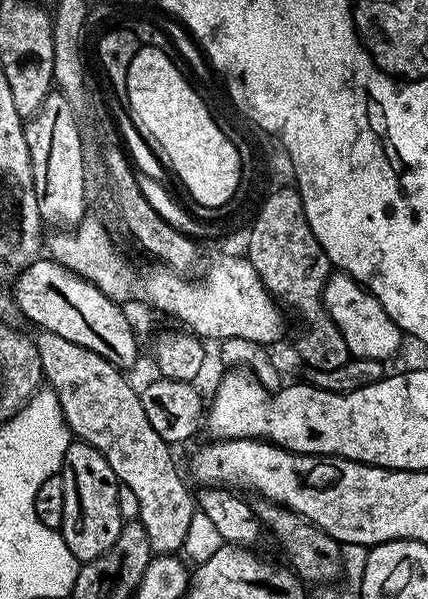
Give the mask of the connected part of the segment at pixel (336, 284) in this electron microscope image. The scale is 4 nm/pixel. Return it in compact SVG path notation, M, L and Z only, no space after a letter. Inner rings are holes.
M333 272L324 284L324 310L332 317L332 322L338 327L342 339L346 339L346 347L353 358L380 360L387 362L400 349L402 334L386 315L386 307L364 286L356 282L347 273Z

